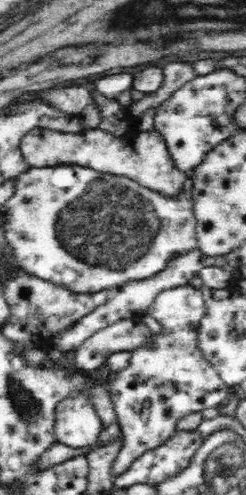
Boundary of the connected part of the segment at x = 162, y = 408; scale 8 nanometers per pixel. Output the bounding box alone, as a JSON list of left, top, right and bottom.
[107,285,228,475]

